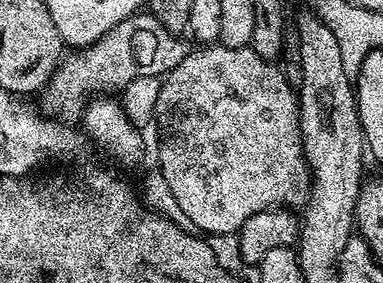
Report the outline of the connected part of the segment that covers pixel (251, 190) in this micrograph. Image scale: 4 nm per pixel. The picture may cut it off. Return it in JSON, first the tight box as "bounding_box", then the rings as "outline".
{"bounding_box":[153,43,311,235],"outline":[[[218,43],[192,48],[187,57],[181,59],[181,63],[177,63],[177,67],[170,69],[162,78],[153,121],[156,126],[159,124],[158,172],[162,173],[165,182],[168,183],[169,190],[177,199],[177,204],[181,207],[184,218],[188,222],[191,220],[196,225],[194,228],[200,234],[235,235],[249,218],[261,211],[280,207],[295,211],[306,206],[307,199],[311,195],[311,168],[307,166],[307,160],[303,158],[297,93],[292,82],[288,81],[286,72],[278,64],[266,61],[261,55],[257,55],[257,51],[253,51],[249,47],[225,47]]]}

